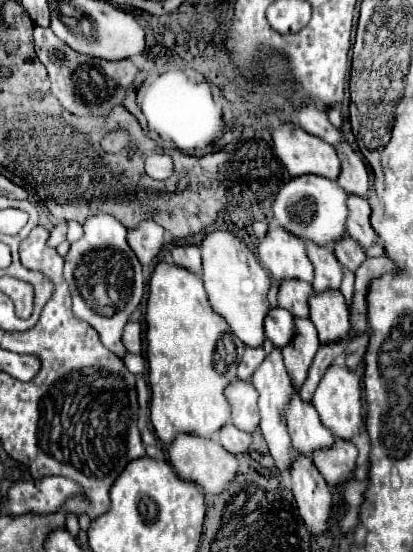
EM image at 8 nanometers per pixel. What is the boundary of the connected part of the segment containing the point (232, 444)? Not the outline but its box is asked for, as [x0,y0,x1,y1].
[215,424,251,454]

